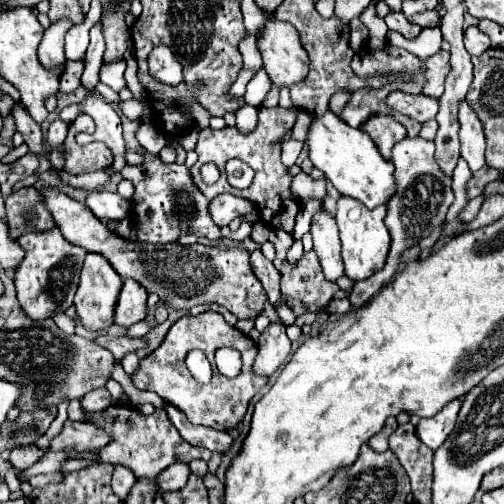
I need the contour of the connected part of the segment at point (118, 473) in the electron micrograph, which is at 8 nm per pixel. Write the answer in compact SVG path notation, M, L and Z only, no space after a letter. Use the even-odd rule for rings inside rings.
M115 466L113 482L111 482L115 496L119 496L119 500L125 500L125 498L129 496L129 492L131 492L135 480L137 480L137 478L133 476L133 472L131 472L129 468L125 468L125 466Z

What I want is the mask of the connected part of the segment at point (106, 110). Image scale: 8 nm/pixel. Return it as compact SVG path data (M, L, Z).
M87 98L81 104L71 104L71 106L63 108L59 112L59 120L71 124L71 120L75 120L75 116L79 112L89 114L95 120L95 124L97 124L95 138L105 142L109 146L109 150L115 154L113 168L121 170L123 166L127 166L127 162L125 162L127 148L125 148L125 140L123 140L123 132L121 132L121 120L117 116L117 112L113 110L113 106L103 100Z

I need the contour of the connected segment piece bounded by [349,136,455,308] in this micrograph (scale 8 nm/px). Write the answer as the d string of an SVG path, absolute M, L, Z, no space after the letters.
M405 138L399 144L393 146L393 156L391 162L395 164L395 194L391 196L391 202L387 202L389 212L385 218L385 226L391 234L391 252L387 256L387 264L375 272L375 276L369 276L367 280L359 280L355 282L353 290L351 290L351 304L353 308L359 308L363 304L367 304L387 282L391 282L391 278L397 274L399 264L401 264L401 254L415 246L417 242L421 242L423 238L427 238L445 222L445 214L449 210L449 206L453 204L455 196L453 196L453 180L451 176L447 176L439 164L433 158L435 152L435 144L423 138Z

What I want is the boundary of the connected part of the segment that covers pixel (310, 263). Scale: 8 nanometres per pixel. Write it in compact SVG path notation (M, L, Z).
M315 250L305 252L297 264L289 264L287 260L281 262L279 272L283 304L287 304L295 316L327 306L335 292L339 292L337 282L329 282L323 276Z

